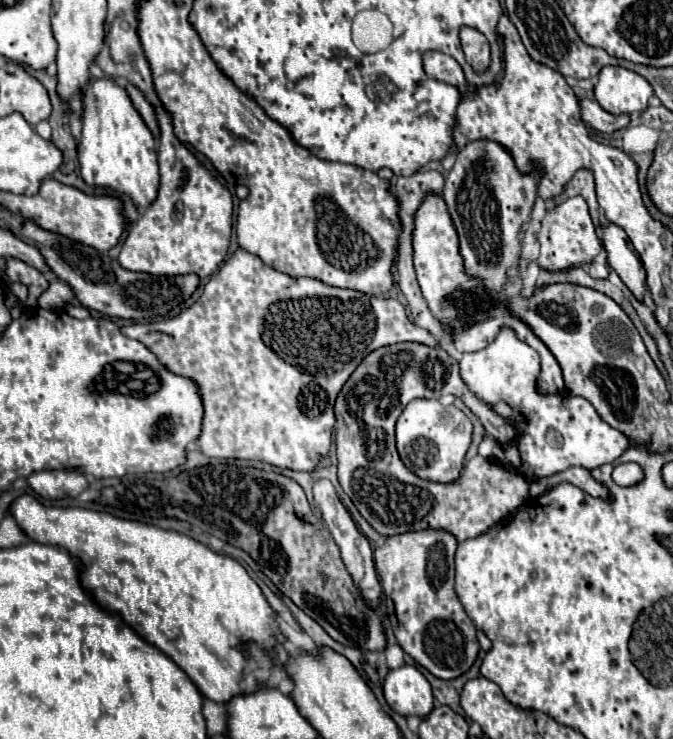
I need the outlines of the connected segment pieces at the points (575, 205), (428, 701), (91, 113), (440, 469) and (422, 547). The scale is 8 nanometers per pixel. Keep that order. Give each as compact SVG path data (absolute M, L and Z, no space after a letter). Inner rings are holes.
M580 196L568 198L566 202L556 204L552 210L548 210L540 230L536 232L536 240L540 242L540 256L534 262L550 272L566 272L570 268L590 264L602 250L592 218L588 214L588 206Z
M414 666L390 670L384 680L384 698L388 706L402 716L426 718L434 708L430 682Z
M92 78L84 96L84 120L80 140L80 172L88 186L108 188L132 198L134 206L144 212L158 196L160 170L154 152L154 138L130 104L126 90L112 80Z
M412 400L396 422L396 448L404 466L418 478L438 484L450 484L460 478L470 436L472 422L456 406L442 408L438 400Z
M406 532L390 536L374 550L374 564L384 588L386 618L402 650L430 674L454 680L466 674L478 658L476 628L454 590L456 540L448 532Z

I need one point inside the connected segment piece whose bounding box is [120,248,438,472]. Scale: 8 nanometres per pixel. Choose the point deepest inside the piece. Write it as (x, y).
(269, 353)

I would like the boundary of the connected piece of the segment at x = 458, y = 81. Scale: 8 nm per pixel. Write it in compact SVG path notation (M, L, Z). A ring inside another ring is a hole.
M426 52L424 54L424 72L428 74L428 78L436 78L436 80L454 84L460 90L464 90L464 86L466 86L462 68L448 54L442 54L442 52Z

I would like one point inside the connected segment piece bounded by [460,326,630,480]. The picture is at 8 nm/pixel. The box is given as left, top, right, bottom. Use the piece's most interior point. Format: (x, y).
(555, 431)

